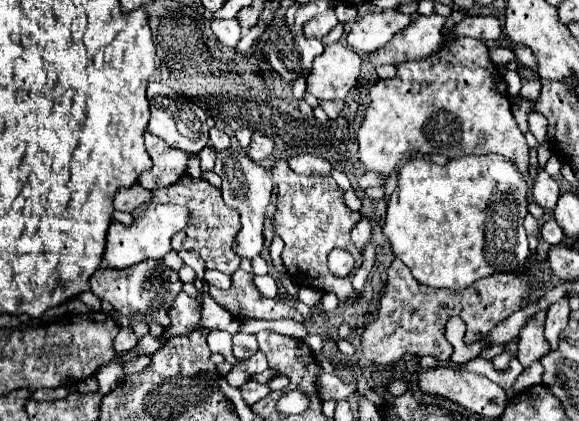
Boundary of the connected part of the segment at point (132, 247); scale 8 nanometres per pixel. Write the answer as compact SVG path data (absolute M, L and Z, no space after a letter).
M150 204L143 218L135 220L129 226L113 220L109 226L109 232L107 232L107 244L105 244L101 268L129 268L133 264L147 260L147 258L163 260L165 254L173 250L171 238L177 230L185 228L187 216L189 216L187 208L180 205Z

